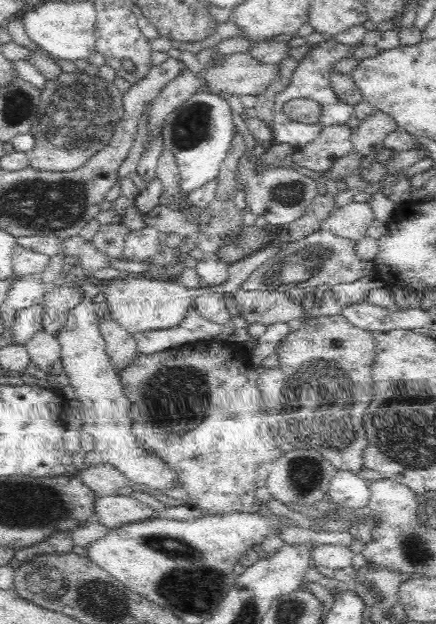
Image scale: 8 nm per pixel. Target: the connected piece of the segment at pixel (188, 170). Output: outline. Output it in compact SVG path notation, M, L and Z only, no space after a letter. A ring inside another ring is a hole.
M199 91L165 117L161 133L165 148L175 156L182 192L189 194L217 178L220 166L230 150L230 142L236 134L232 116L232 108L224 97Z

